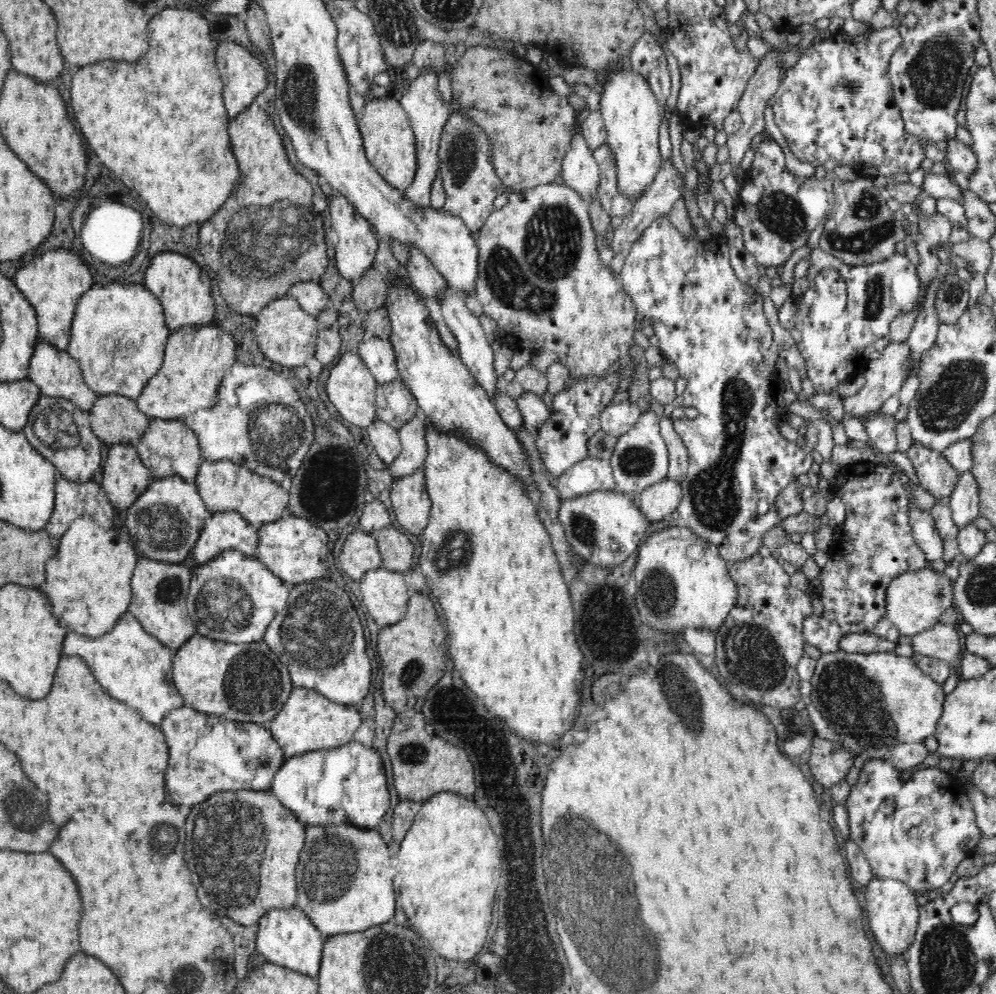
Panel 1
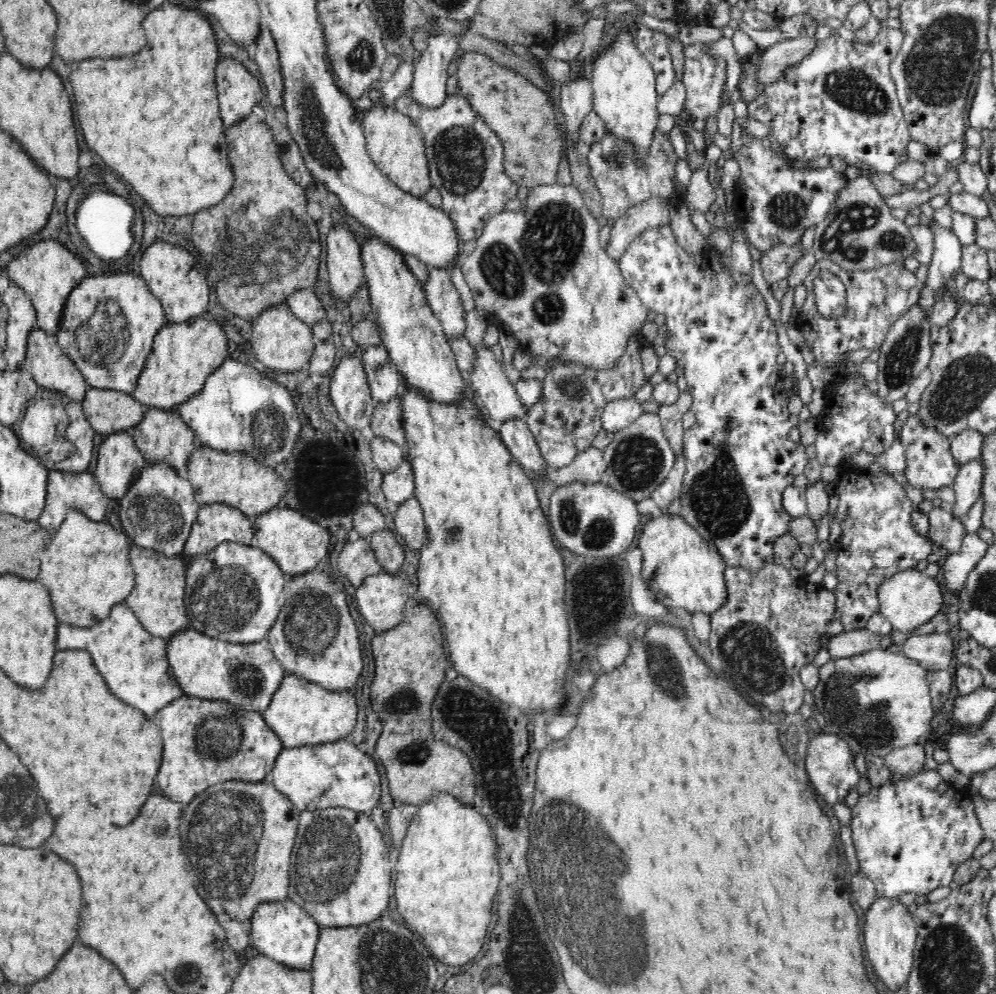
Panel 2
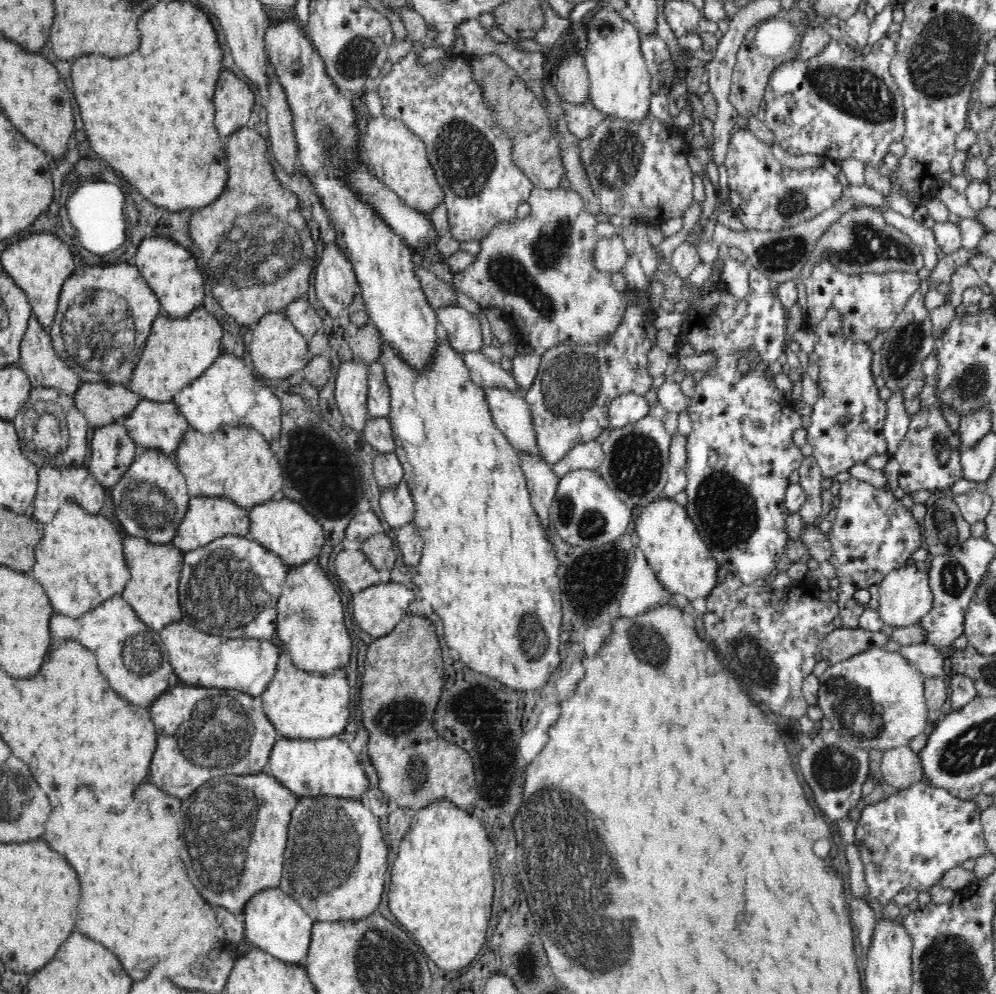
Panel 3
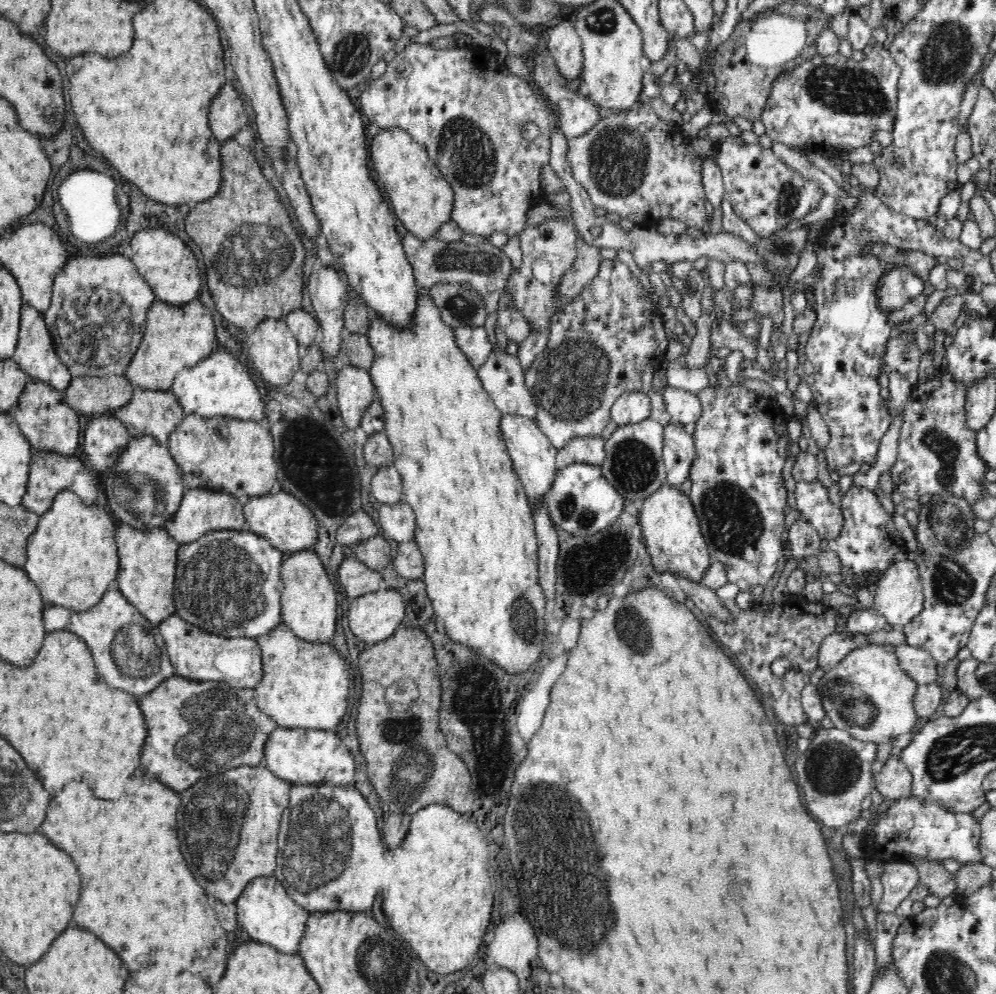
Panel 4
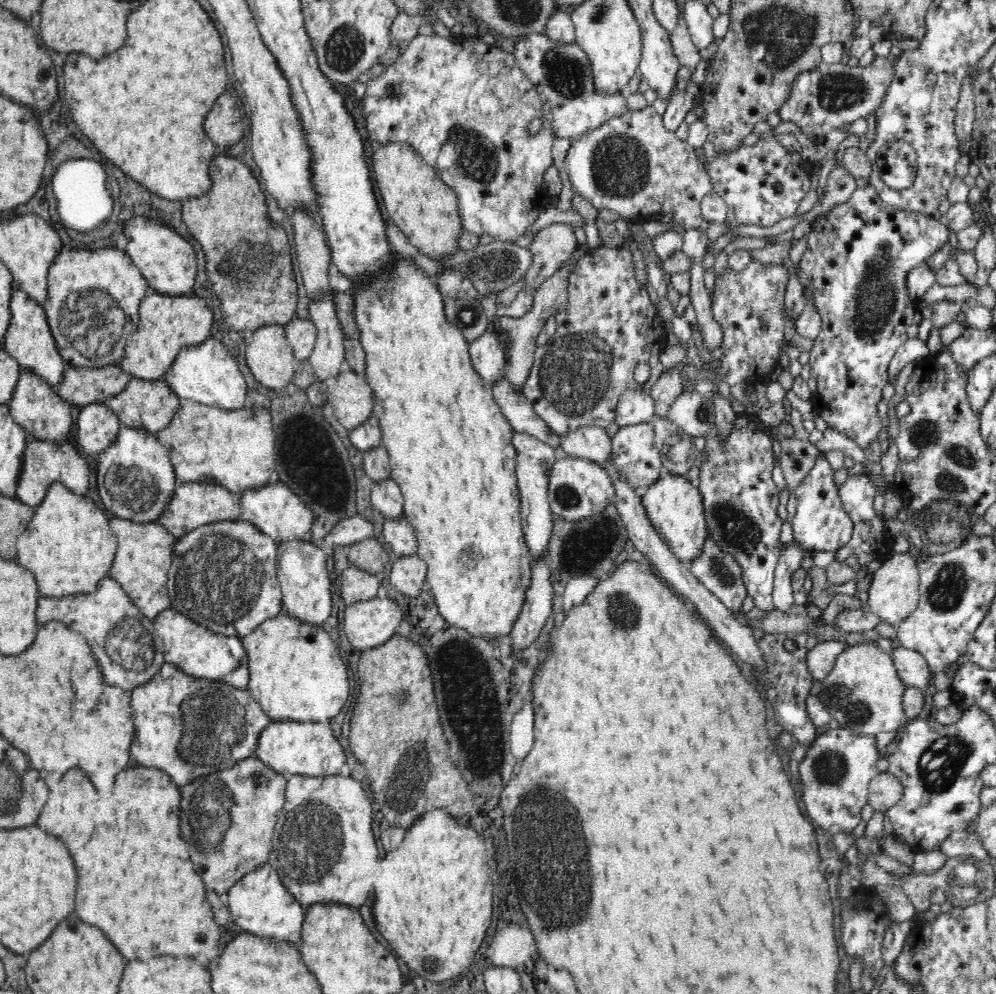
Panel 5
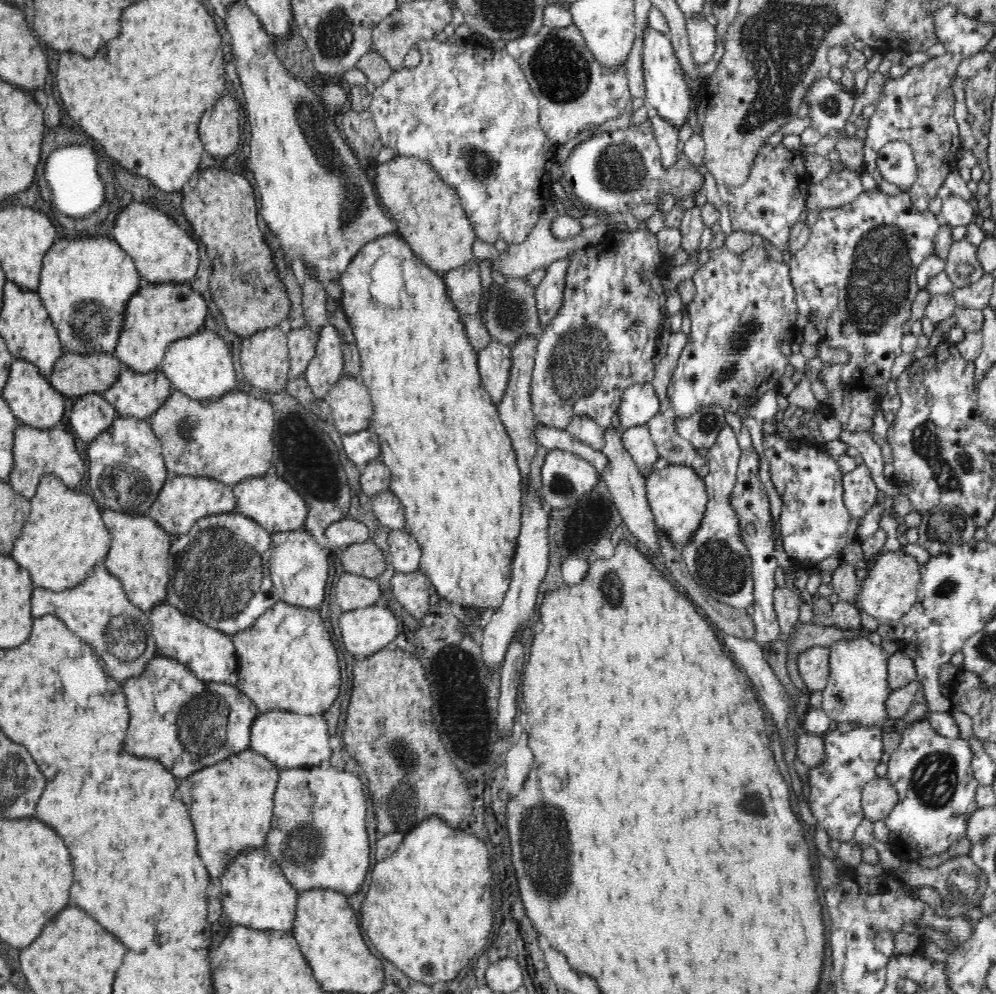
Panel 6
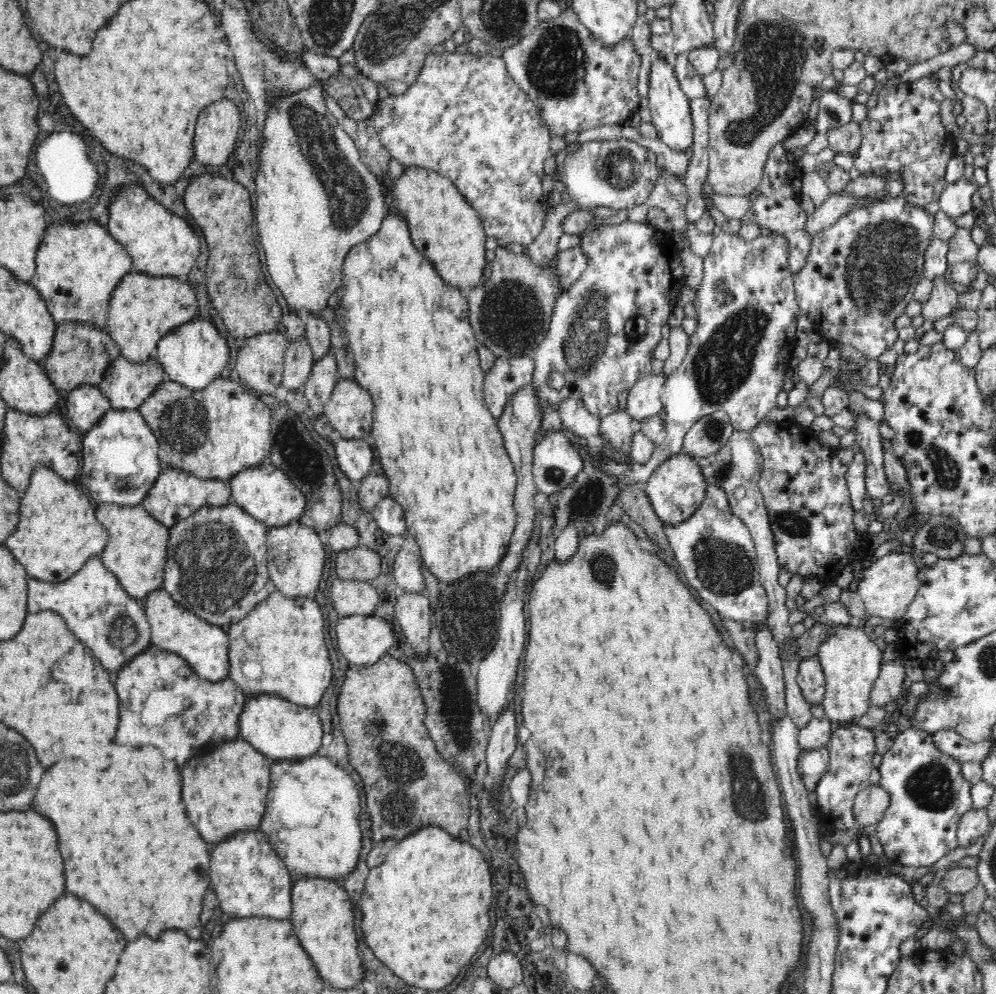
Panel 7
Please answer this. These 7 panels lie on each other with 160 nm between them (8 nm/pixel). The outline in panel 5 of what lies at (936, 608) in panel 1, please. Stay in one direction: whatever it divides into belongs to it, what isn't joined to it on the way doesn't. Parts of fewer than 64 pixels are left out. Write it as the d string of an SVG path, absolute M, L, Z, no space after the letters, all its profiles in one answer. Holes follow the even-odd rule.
M908 552L894 553L882 560L881 566L867 579L866 590L866 610L892 626L899 625L916 610L919 603L919 570L916 556Z

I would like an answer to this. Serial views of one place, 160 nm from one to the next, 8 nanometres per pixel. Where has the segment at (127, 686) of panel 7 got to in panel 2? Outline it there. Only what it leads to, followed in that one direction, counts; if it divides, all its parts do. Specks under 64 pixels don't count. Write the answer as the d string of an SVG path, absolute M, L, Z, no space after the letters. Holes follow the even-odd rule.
M185 693L158 710L152 720L159 727L163 742L162 762L156 784L170 800L188 802L202 790L229 780L259 782L268 777L278 753L284 748L281 738L266 724L262 713L236 709L226 702L207 701L205 698L191 697Z

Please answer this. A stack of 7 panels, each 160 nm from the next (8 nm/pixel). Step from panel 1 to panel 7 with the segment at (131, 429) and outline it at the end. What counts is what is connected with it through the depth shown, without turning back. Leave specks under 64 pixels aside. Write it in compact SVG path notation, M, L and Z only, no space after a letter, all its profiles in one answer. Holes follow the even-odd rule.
M64 321L56 326L52 348L40 363L56 388L70 391L80 385L97 386L118 354L121 354L118 344L104 329L86 322Z

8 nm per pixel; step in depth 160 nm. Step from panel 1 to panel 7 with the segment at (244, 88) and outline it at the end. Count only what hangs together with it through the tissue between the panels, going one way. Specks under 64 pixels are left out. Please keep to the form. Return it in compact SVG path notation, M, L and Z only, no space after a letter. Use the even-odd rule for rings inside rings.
M220 100L204 108L196 124L195 159L204 166L226 164L240 130L240 112L234 102Z

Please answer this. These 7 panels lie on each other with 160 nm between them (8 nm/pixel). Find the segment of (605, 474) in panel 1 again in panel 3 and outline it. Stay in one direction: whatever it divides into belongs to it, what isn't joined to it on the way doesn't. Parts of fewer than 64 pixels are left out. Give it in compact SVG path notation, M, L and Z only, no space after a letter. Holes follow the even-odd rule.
M597 440L573 446L561 461L551 464L554 474L560 479L570 470L590 469L597 471L605 458L601 443Z

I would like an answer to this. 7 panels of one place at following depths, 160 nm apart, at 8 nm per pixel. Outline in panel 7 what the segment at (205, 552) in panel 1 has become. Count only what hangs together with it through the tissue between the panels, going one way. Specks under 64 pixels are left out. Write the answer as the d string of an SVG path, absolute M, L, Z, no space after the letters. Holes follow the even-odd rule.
M170 466L161 470L157 481L150 486L141 504L152 517L169 529L179 521L185 521L200 508L224 506L231 501L230 487L226 481L198 478L195 474Z

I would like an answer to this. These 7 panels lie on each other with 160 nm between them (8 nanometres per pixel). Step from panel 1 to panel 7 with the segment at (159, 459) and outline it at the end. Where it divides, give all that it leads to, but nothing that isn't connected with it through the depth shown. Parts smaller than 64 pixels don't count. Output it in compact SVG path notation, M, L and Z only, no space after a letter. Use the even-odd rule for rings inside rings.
M118 354L97 386L115 409L137 410L165 380L165 371L155 358L130 362Z

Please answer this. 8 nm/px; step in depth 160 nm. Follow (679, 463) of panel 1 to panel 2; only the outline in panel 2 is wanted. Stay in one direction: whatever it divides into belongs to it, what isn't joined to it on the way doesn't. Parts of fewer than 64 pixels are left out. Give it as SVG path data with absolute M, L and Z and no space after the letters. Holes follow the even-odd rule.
M685 385L681 386L682 394L679 399L671 405L660 405L657 415L663 426L663 433L669 440L675 454L683 454L684 428L682 427L682 416L690 410L692 398Z

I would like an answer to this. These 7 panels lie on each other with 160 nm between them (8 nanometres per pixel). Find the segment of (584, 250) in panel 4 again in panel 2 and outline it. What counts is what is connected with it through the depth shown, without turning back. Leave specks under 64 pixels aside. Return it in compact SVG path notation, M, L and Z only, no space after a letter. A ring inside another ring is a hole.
M650 199L631 206L611 226L610 241L605 249L610 258L619 263L628 246L638 234L649 228L668 225L670 203L664 199Z

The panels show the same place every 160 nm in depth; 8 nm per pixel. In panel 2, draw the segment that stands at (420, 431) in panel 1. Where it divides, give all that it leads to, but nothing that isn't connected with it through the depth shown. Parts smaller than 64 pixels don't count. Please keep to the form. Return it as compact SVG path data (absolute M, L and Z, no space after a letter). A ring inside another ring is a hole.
M405 454L404 460L395 471L383 475L380 484L392 510L414 496L413 467L410 466L408 454Z

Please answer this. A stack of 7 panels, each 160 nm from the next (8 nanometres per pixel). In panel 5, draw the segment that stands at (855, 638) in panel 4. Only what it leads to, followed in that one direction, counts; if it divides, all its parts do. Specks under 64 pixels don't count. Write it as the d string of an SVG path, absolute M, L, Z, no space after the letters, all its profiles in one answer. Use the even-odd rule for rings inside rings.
M821 641L810 649L806 656L806 667L814 682L822 682L831 673L836 657L845 647L840 641Z

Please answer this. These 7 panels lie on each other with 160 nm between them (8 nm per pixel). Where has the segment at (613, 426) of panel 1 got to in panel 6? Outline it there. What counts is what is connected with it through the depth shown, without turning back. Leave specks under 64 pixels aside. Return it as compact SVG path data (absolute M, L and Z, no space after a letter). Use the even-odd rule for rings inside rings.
M651 383L630 386L624 395L617 413L620 426L625 430L633 426L646 425L660 410L660 399Z

